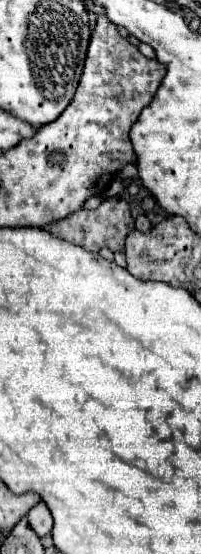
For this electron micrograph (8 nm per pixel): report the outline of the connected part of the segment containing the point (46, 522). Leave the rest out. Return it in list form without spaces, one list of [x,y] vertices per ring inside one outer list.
[[[38,502],[36,506],[32,506],[32,510],[28,512],[28,520],[32,530],[42,538],[48,536],[52,530],[52,514],[48,510],[48,506],[44,502]]]

